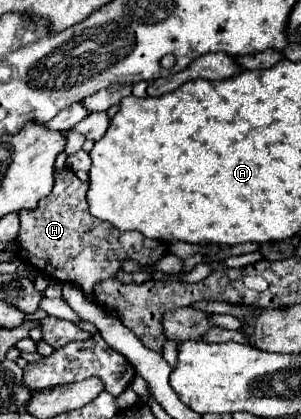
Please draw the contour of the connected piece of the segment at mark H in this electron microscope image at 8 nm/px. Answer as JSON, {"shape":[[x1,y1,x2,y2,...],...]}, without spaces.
{"shape":[[64,170,56,176,54,190,38,202,34,210,20,212,20,252,18,256,32,264,40,274,58,282,76,284,84,294,92,294,98,282,114,278,126,260,134,260,140,266,156,264,166,252,168,244,150,240,140,232,122,232,110,222,102,222,88,212,86,204,88,184,80,182,72,170]]}

